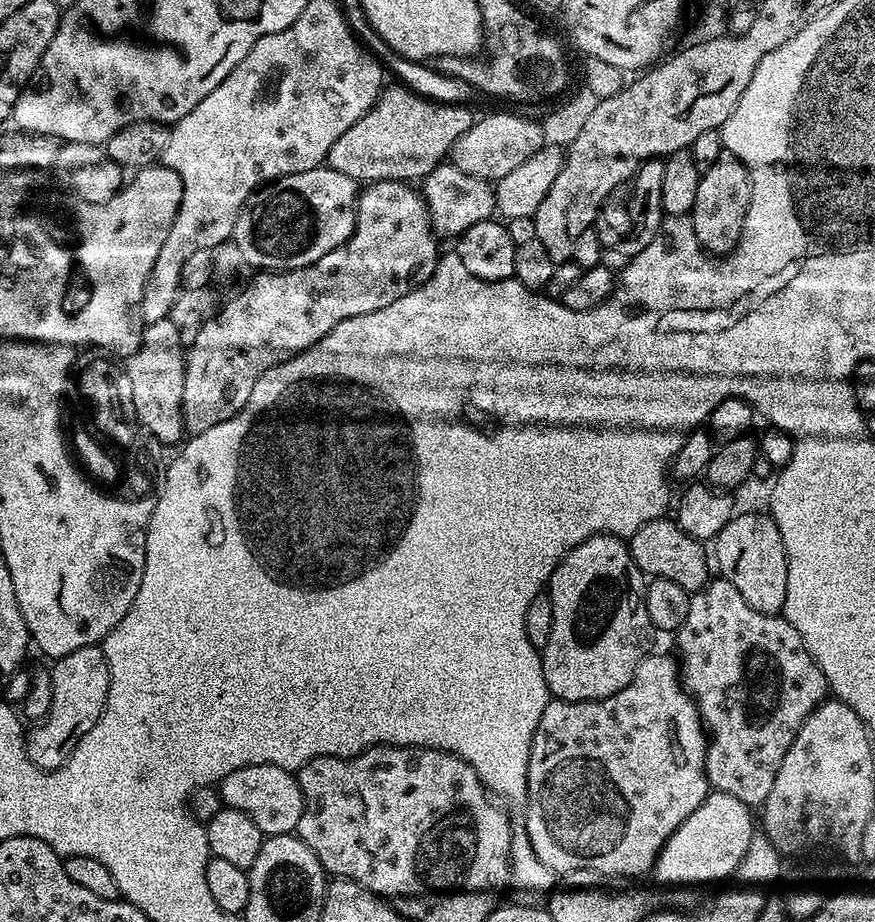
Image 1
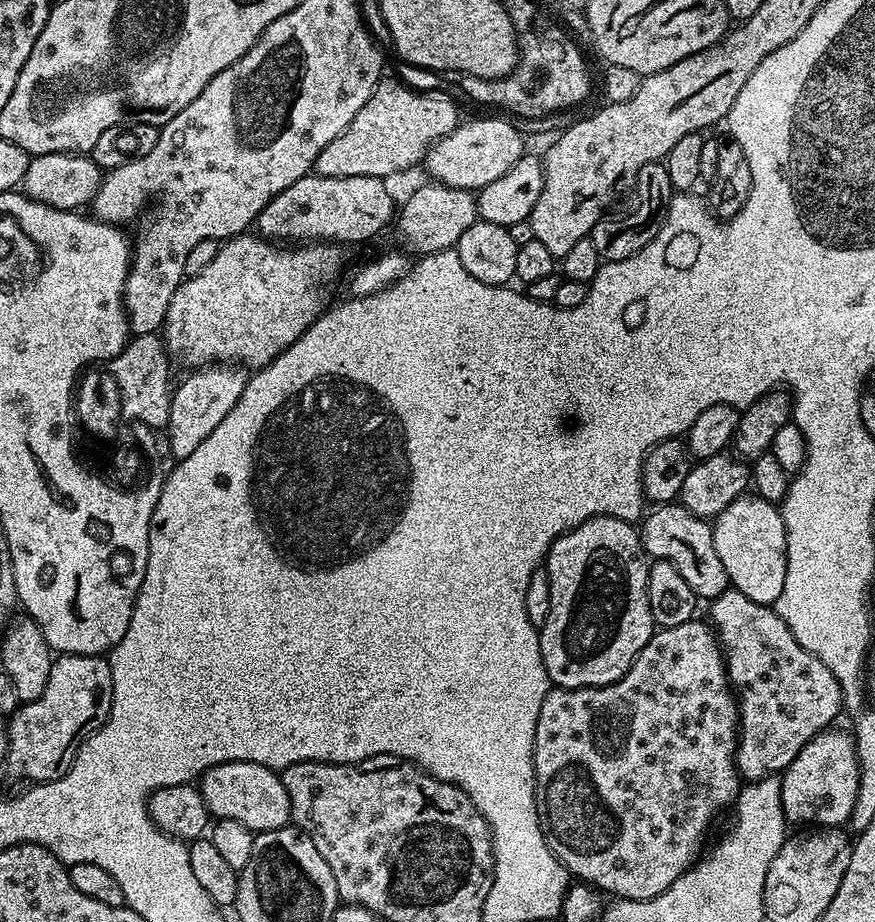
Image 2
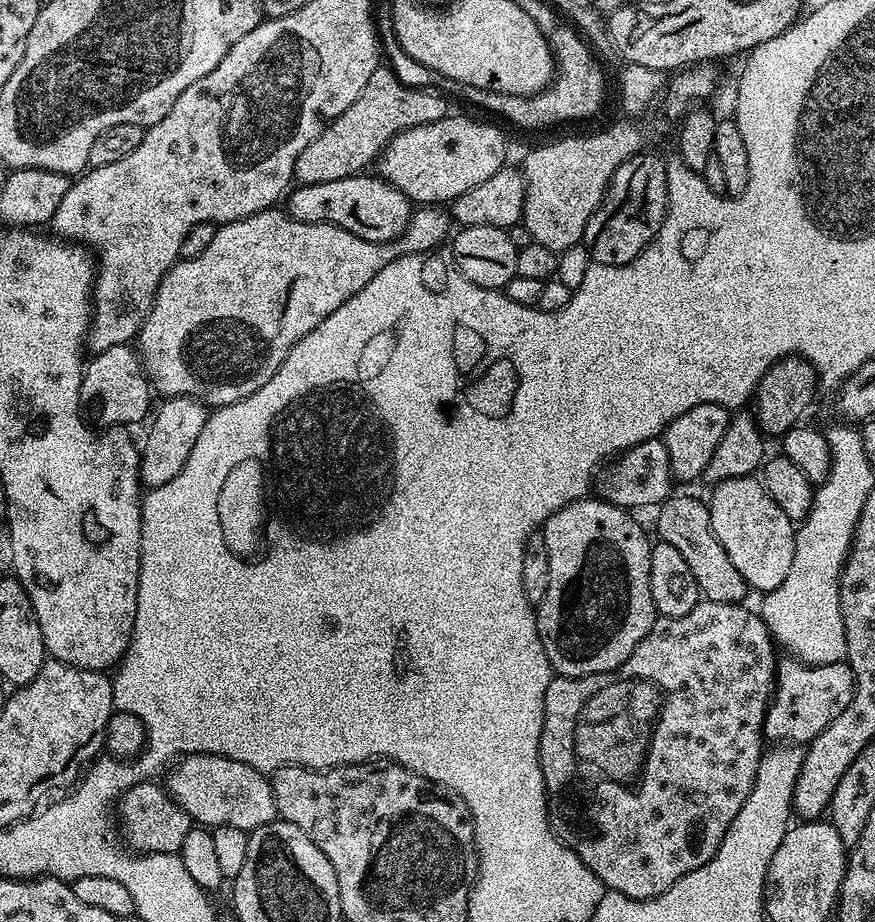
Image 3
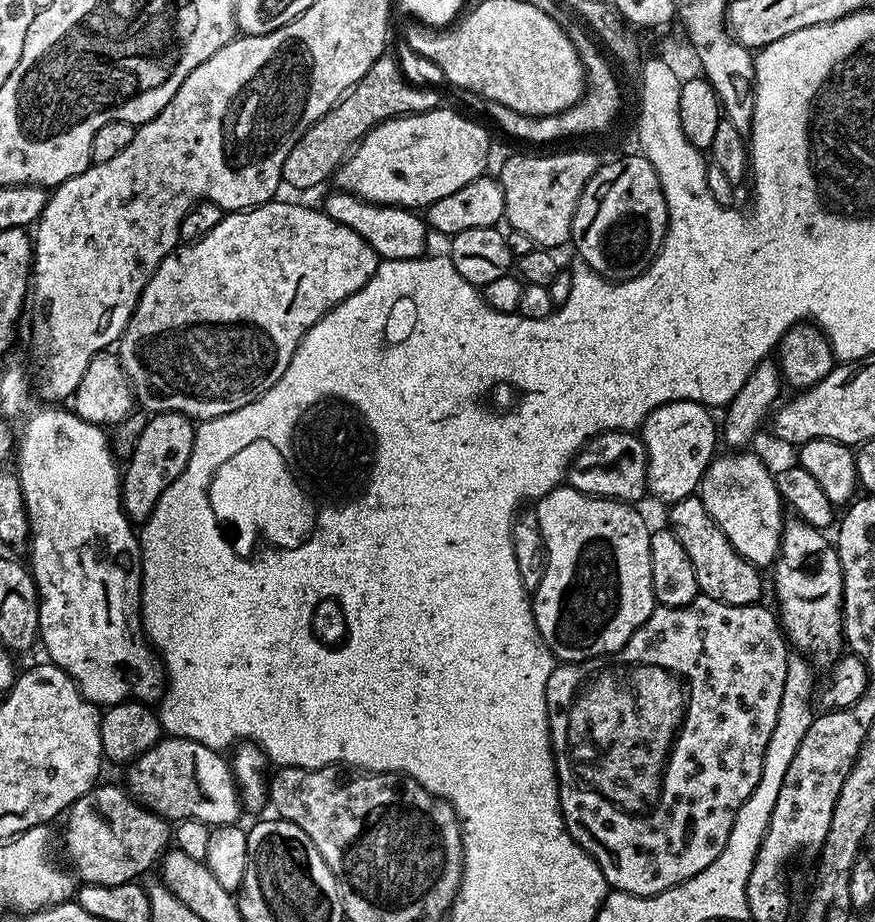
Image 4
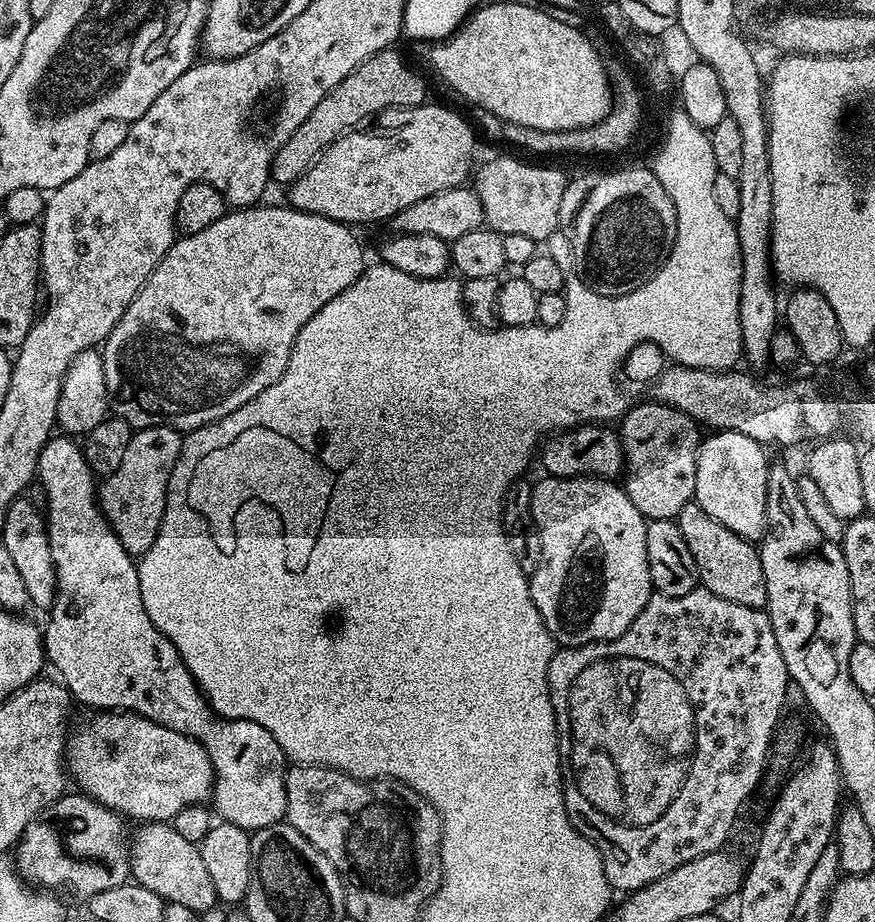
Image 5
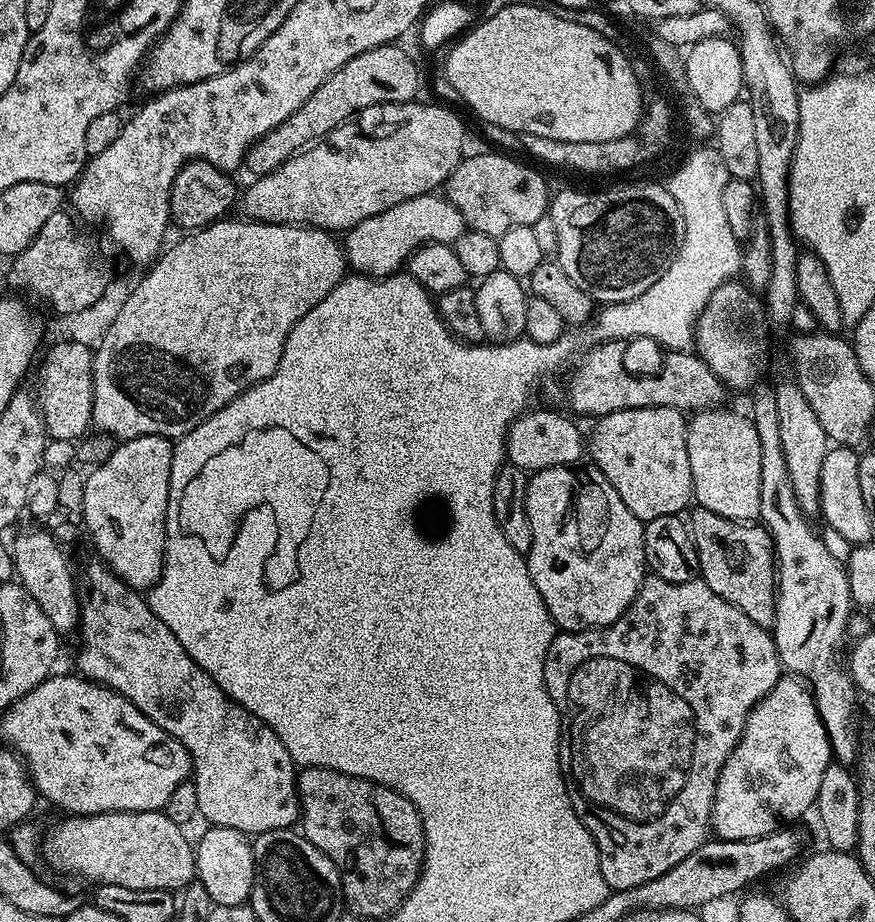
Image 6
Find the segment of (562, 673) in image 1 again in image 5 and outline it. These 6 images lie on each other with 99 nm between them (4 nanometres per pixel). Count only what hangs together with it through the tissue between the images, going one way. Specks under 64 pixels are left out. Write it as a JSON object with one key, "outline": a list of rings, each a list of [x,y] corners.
{"outline":[[[594,476],[543,479],[537,479],[532,489],[532,522],[535,535],[540,535],[540,561],[528,581],[534,606],[557,645],[577,648],[618,638],[654,595],[646,562],[648,521],[638,506],[630,502],[623,487],[611,479]]]}

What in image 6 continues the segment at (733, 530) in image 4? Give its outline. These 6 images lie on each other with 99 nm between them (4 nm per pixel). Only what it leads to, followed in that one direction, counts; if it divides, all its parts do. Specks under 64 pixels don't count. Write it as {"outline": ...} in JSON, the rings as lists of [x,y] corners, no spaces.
{"outline":[[[728,406],[695,413],[688,420],[686,450],[690,454],[692,495],[699,507],[737,522],[752,522],[759,517],[762,462],[758,430],[754,430],[747,415],[739,416]]]}

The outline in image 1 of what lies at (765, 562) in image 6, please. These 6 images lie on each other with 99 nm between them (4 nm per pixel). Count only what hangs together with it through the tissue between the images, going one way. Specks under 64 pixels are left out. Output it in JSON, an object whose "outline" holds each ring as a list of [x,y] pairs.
{"outline":[[[661,518],[646,522],[646,526],[642,526],[631,536],[627,545],[634,562],[645,577],[670,578],[670,582],[678,582],[678,586],[682,586],[690,594],[704,587],[710,579],[710,556],[709,553],[708,556],[704,553],[705,545],[682,530],[675,519]]]}

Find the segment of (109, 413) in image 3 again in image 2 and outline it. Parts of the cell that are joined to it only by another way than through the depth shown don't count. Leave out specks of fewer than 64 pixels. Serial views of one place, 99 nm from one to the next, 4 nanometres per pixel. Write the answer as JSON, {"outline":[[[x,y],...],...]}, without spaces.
{"outline":[[[155,332],[132,336],[124,349],[110,361],[110,373],[118,386],[121,396],[120,411],[125,417],[137,420],[145,429],[163,429],[168,422],[170,402],[174,391],[173,385],[168,385],[168,364],[170,357],[164,341]]]}

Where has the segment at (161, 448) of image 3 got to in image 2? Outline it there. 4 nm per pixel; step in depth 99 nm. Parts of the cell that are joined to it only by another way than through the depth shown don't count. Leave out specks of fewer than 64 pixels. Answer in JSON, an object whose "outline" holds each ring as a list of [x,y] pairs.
{"outline":[[[209,366],[189,371],[187,375],[180,385],[175,385],[166,425],[168,444],[172,447],[177,461],[194,454],[197,446],[205,438],[210,438],[214,426],[218,426],[218,422],[222,422],[222,418],[226,418],[226,414],[234,410],[238,398],[242,398],[242,390],[246,383],[245,373],[236,366]]]}

